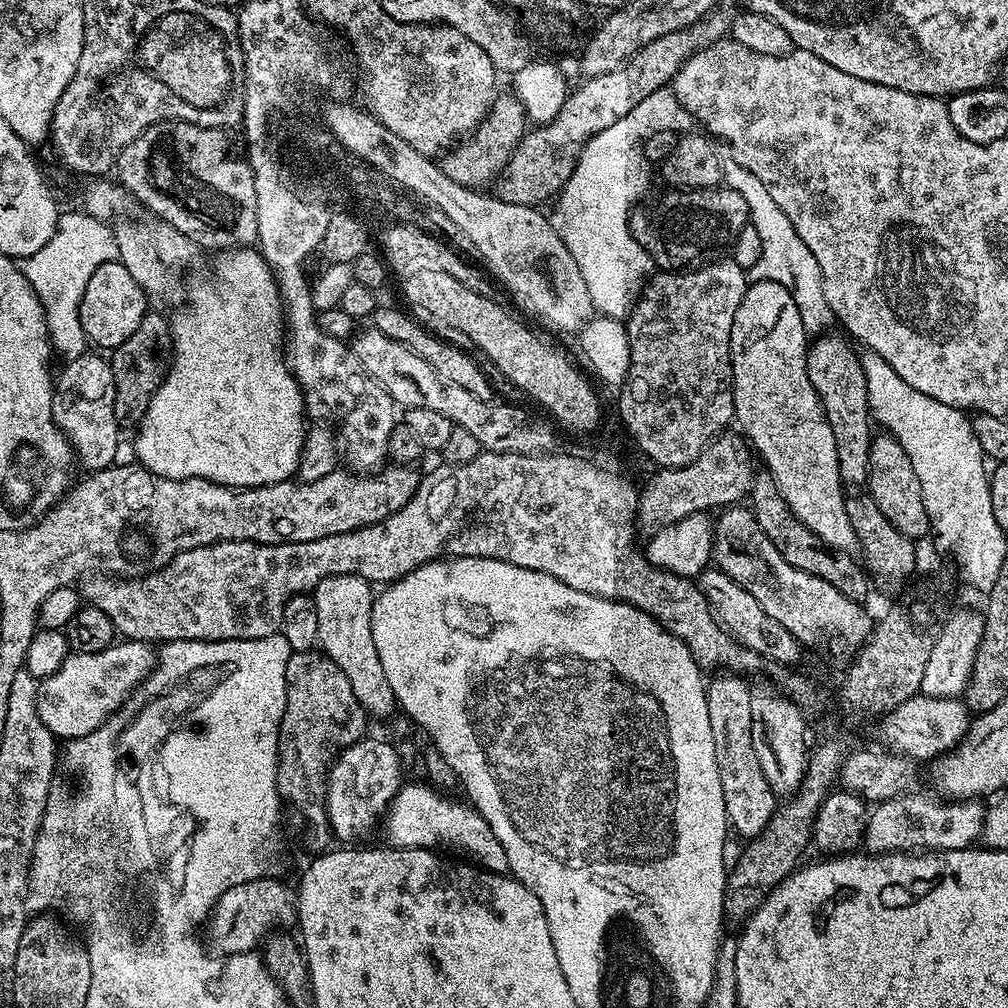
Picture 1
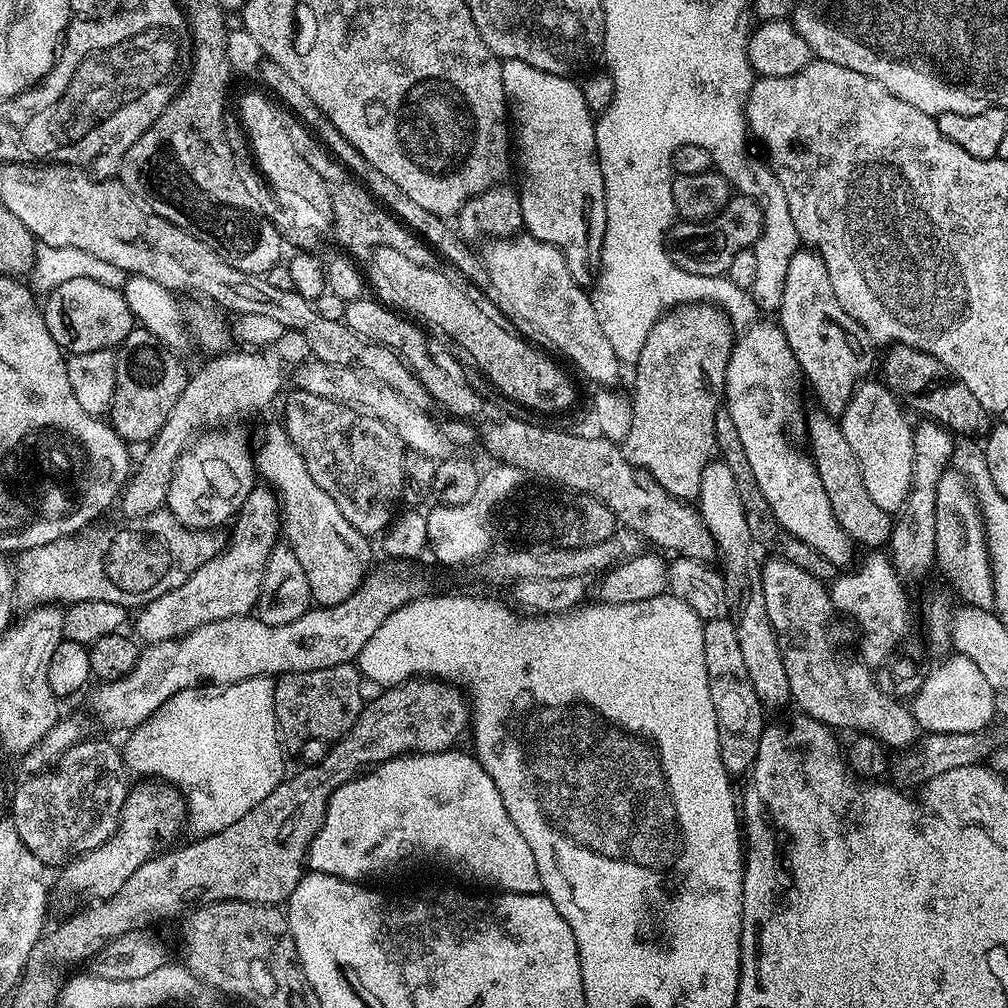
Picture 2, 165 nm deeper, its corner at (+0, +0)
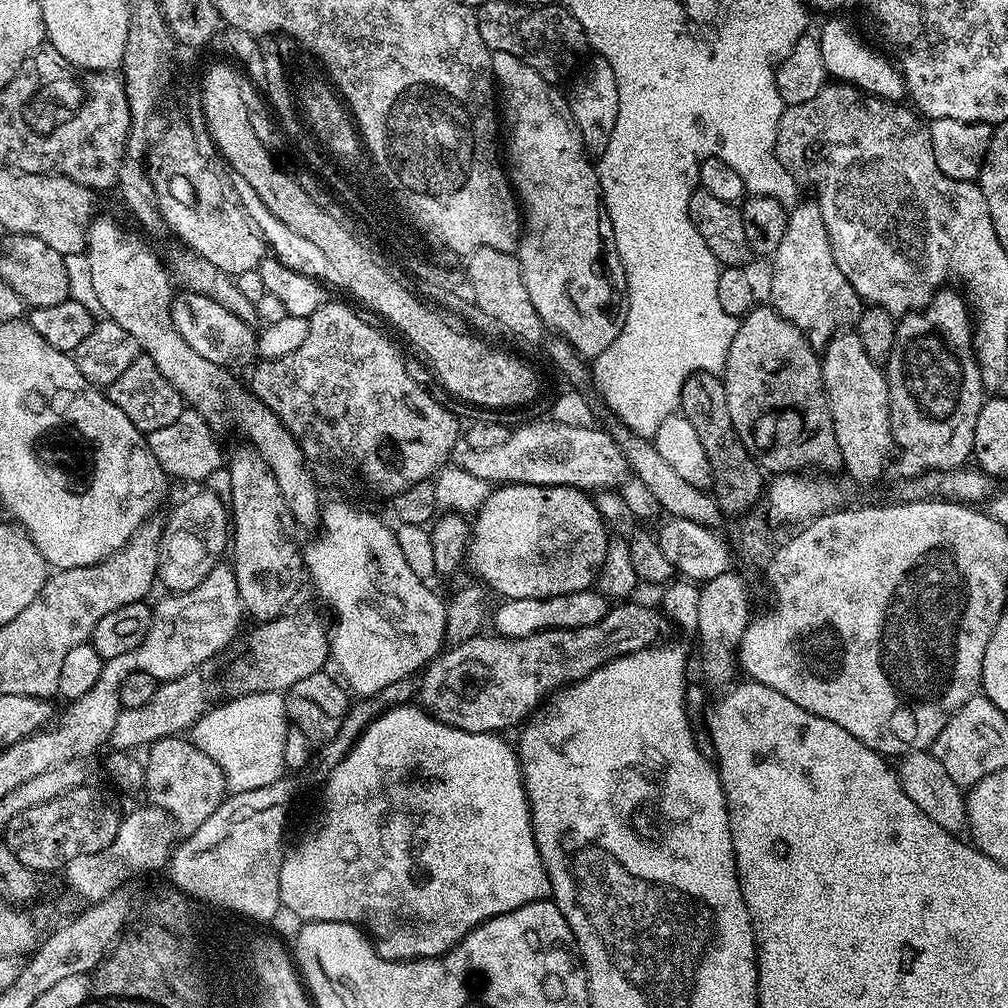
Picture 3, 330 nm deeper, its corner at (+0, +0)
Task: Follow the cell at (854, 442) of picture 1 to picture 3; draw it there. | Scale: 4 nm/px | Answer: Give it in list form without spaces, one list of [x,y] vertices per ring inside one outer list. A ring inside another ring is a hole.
[[[805,199],[789,211],[786,234],[782,234],[782,242],[778,242],[778,250],[770,257],[770,264],[771,307],[782,314],[786,322],[796,326],[813,348],[823,350],[833,336],[855,325],[862,311],[862,301],[854,286],[846,282],[846,274],[838,270],[838,262],[834,262],[826,222],[822,222],[822,210],[818,210],[815,199]]]

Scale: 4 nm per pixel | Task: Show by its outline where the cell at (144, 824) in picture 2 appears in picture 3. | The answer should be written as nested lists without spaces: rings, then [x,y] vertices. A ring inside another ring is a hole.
[[[183,735],[163,737],[147,745],[148,760],[143,761],[144,784],[143,791],[148,791],[148,800],[153,809],[166,812],[175,821],[175,827],[181,833],[187,834],[198,830],[214,810],[226,798],[224,775],[199,746]]]

